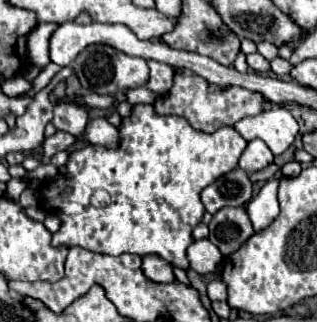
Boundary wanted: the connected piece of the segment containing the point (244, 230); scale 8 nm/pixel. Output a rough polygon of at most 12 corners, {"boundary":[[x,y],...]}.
{"boundary":[[223,207],[209,241],[235,253],[253,233],[245,207]]}

